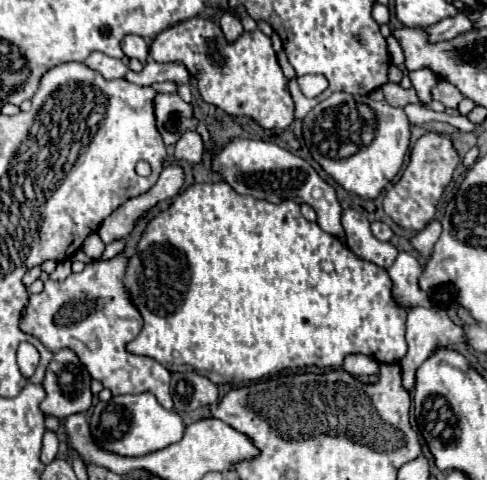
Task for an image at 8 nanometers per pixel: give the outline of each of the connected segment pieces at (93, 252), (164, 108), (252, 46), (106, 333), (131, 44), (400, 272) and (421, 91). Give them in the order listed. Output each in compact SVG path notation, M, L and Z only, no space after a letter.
M92 234L92 236L88 236L88 238L84 240L82 250L84 250L84 254L86 254L88 258L94 260L94 258L98 258L98 254L104 252L104 242L100 240L98 234Z
M156 94L154 98L156 128L166 146L176 144L182 132L194 130L196 120L192 118L192 106L186 104L178 94Z
M190 18L178 26L162 30L152 44L150 56L156 62L164 62L164 64L172 62L184 66L190 72L190 76L198 80L198 92L202 100L222 108L232 118L244 118L244 116L252 118L260 128L266 130L284 130L294 122L294 100L286 90L288 78L282 74L276 52L272 48L272 40L260 30L244 32L234 42L228 42L220 24L210 22L206 18Z
M118 254L106 262L86 264L82 272L70 274L62 282L44 282L44 290L30 296L20 320L20 330L36 336L50 352L62 348L72 350L90 376L100 380L114 396L150 392L166 410L172 410L168 392L170 372L156 360L134 356L126 350L126 344L140 334L142 320L136 308L128 304L128 292L124 292L124 264L124 254Z
M126 36L122 40L122 52L140 62L148 60L148 46L146 46L146 40L140 36Z
M400 252L394 264L388 268L388 276L392 280L392 298L402 308L414 308L414 306L434 306L430 296L420 290L418 278L422 274L420 262L406 252Z
M428 70L408 72L408 78L410 78L412 86L416 88L418 98L420 98L422 102L428 102L428 100L430 100L430 90L432 90L432 86L438 82L438 78L432 76L432 72L428 72Z

